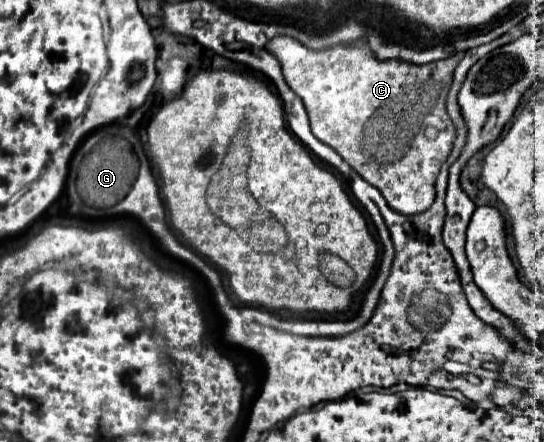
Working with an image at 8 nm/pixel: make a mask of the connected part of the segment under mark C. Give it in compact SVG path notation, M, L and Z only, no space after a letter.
M275 37L269 51L281 61L285 81L301 97L313 135L333 147L367 183L377 187L389 207L417 215L433 203L433 181L451 153L455 127L445 111L451 77L463 53L433 65L373 61L365 41L311 51L291 37Z

